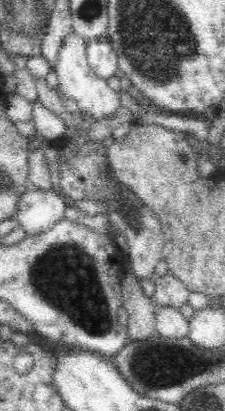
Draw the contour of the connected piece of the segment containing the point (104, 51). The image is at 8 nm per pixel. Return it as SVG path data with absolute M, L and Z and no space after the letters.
M107 38L88 41L85 46L87 65L97 78L109 80L117 72L117 59L113 56Z

